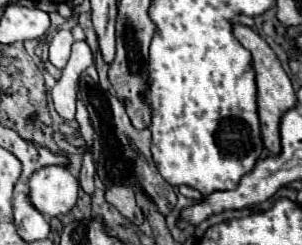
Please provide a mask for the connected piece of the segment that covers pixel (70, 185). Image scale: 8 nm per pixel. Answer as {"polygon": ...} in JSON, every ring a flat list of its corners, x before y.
{"polygon":[[47,166,31,174,27,198,43,216,67,214,77,202,79,182,65,166]]}

